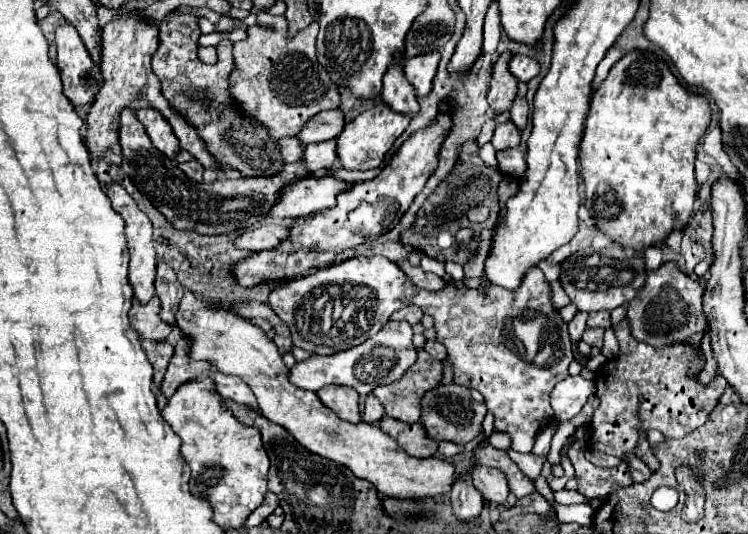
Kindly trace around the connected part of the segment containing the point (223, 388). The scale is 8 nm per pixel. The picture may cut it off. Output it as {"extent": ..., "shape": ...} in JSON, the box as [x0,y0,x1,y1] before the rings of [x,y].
{"extent":[211,370,259,410],"shape":[[[217,370],[211,372],[211,378],[215,380],[217,392],[219,392],[223,398],[233,400],[233,402],[237,402],[237,404],[245,404],[245,406],[249,406],[251,410],[259,410],[253,392],[249,390],[249,386],[245,386],[245,382],[243,382],[241,378],[237,378],[237,376],[227,376],[227,374],[217,374]]]}

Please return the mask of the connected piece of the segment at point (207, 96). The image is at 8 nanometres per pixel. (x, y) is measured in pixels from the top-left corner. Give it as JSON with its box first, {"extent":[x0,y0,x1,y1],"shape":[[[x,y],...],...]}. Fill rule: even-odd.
{"extent":[151,10,285,176],"shape":[[[171,10],[161,20],[159,48],[151,60],[153,72],[161,80],[161,94],[169,100],[169,106],[197,130],[199,138],[205,142],[205,148],[217,160],[219,168],[233,168],[241,176],[279,174],[285,166],[279,152],[279,142],[269,138],[265,126],[261,126],[257,120],[247,118],[231,96],[227,78],[233,72],[233,42],[221,40],[219,62],[215,66],[207,66],[197,60],[199,34],[199,18],[195,14],[181,14],[177,10]]]}

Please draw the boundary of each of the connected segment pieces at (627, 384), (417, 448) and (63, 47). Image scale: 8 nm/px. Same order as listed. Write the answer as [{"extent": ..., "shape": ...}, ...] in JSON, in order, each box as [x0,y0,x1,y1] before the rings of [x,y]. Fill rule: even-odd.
[{"extent":[587,318,727,458],"shape":[[[627,318],[615,324],[613,330],[621,350],[617,358],[609,360],[595,372],[597,396],[601,404],[593,414],[593,436],[587,440],[589,448],[625,458],[625,454],[633,452],[637,446],[639,426],[643,430],[655,428],[665,438],[683,438],[697,426],[703,426],[727,386],[727,380],[721,374],[715,374],[715,380],[709,386],[699,382],[705,356],[697,354],[697,350],[685,342],[663,348],[635,342]]]},{"extent":[377,418,439,458],"shape":[[[383,418],[377,424],[385,434],[389,434],[393,440],[397,440],[397,444],[415,458],[431,458],[435,456],[439,442],[433,442],[427,438],[425,426],[421,422],[415,424],[407,424],[407,422],[397,422],[393,418]]]},{"extent":[55,24,101,108],"shape":[[[61,24],[55,30],[57,68],[63,80],[63,92],[73,106],[83,108],[95,100],[101,88],[99,66],[89,58],[73,24]]]}]

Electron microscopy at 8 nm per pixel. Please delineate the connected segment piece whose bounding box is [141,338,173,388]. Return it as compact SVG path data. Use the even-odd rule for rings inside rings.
M141 338L141 346L147 352L147 360L153 366L153 386L159 388L161 386L161 378L163 378L163 370L161 370L161 354L173 354L173 344L169 340L163 342L155 342L155 340L145 340Z

